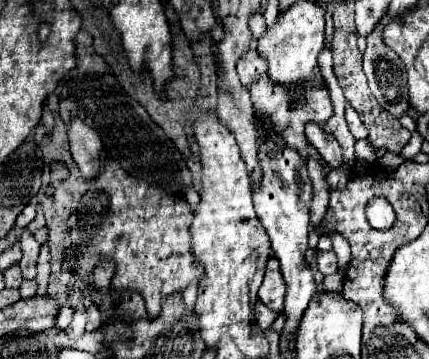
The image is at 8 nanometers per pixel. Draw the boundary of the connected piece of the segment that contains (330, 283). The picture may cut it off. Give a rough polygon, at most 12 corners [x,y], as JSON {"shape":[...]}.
{"shape":[[328,275],[322,283],[327,292],[341,293],[343,277]]}

